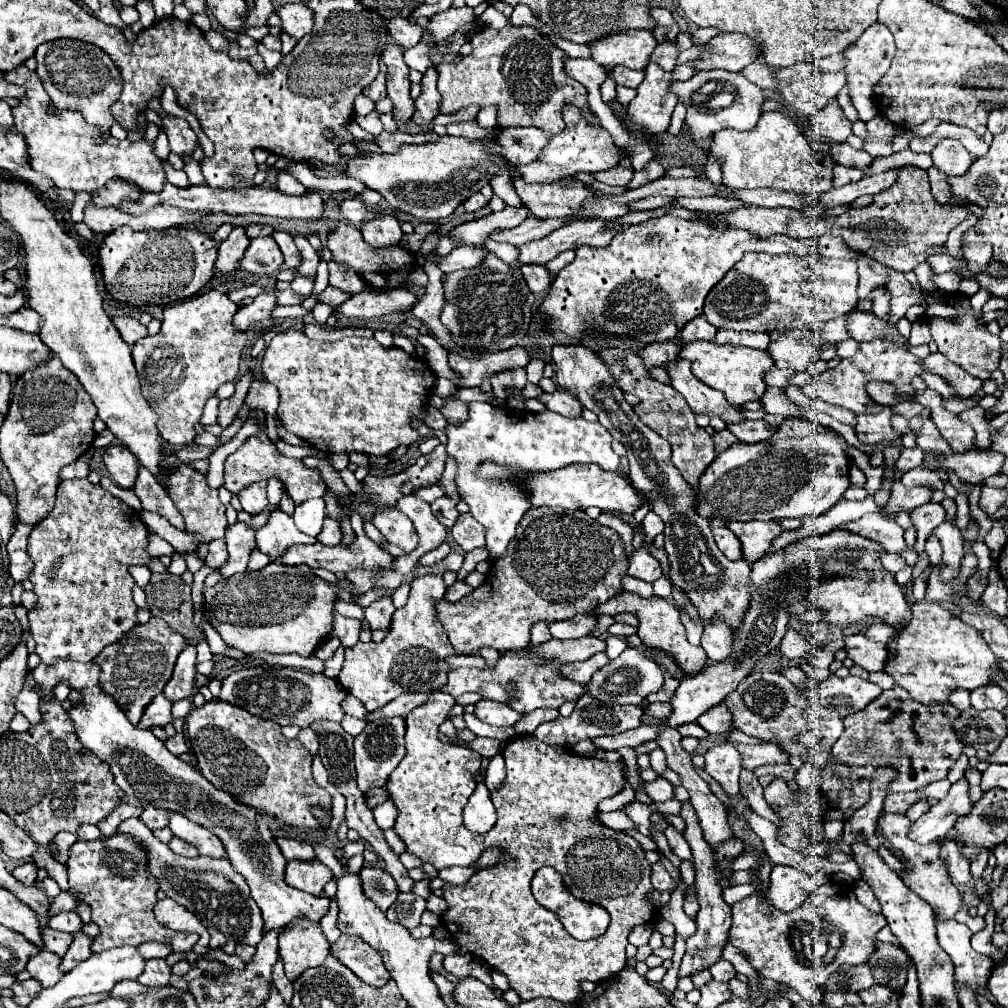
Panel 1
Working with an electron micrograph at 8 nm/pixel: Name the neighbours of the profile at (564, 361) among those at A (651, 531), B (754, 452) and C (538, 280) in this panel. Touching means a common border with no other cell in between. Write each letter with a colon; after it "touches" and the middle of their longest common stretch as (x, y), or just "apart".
A: touches (660, 519)
B: touches (696, 508)
C: apart

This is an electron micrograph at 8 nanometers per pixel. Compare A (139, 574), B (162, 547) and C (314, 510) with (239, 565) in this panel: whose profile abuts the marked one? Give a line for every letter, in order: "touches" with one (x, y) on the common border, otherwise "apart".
A: apart
B: apart
C: apart

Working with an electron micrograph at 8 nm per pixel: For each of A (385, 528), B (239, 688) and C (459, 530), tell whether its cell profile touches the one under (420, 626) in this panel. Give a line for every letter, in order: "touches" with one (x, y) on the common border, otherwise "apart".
A: apart
B: touches (342, 686)
C: apart

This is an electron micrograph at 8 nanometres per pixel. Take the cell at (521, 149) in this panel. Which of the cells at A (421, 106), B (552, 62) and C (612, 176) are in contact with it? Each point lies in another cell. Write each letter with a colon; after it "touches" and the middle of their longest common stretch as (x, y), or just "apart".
A: apart
B: touches (528, 126)
C: apart

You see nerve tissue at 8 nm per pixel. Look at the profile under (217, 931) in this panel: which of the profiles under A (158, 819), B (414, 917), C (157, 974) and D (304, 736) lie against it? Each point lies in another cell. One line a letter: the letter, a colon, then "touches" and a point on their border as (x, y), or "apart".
A: touches (144, 824)
B: apart
C: apart
D: apart

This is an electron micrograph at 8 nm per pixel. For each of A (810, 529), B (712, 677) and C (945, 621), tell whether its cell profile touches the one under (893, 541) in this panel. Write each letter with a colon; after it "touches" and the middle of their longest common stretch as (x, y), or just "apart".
A: touches (860, 517)
B: touches (864, 537)
C: apart

